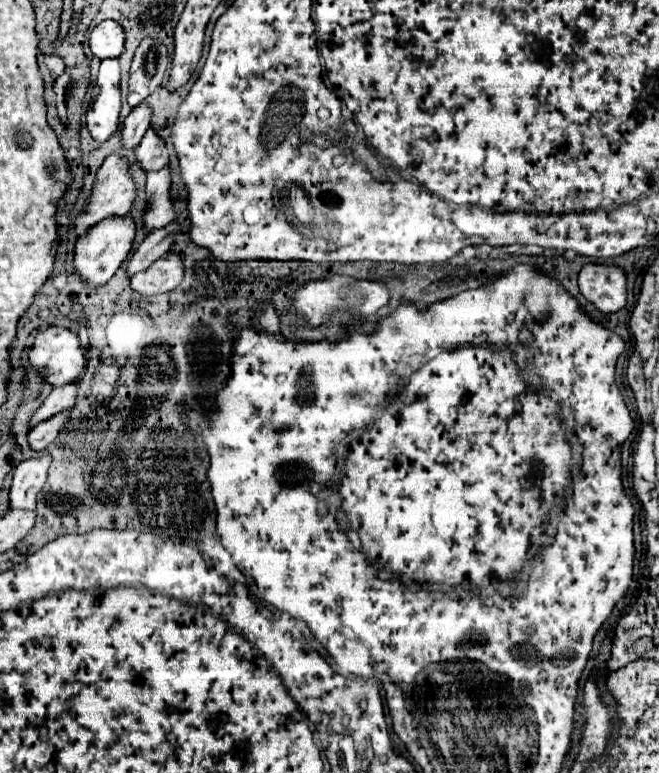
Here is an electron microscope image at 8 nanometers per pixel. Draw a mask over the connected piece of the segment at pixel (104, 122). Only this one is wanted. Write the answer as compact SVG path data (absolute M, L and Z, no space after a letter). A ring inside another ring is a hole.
M107 58L101 62L97 86L99 94L93 106L87 110L87 128L91 136L105 142L119 128L121 114L121 64L119 58Z

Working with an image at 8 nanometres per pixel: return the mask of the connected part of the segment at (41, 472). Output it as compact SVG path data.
M41 454L29 460L23 460L13 474L13 484L9 492L11 508L35 510L35 498L43 490L47 472L51 466L49 454Z

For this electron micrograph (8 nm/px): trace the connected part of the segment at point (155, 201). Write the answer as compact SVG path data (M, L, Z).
M169 166L147 174L147 202L149 202L149 212L145 216L145 230L147 232L161 228L175 218L175 206L171 200Z

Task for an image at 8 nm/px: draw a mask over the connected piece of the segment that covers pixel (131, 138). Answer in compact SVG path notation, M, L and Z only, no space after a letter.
M143 102L141 106L135 106L131 110L131 114L123 122L123 130L121 130L123 146L125 148L137 146L141 142L145 130L149 128L149 122L151 122L151 108L149 108L149 104Z

